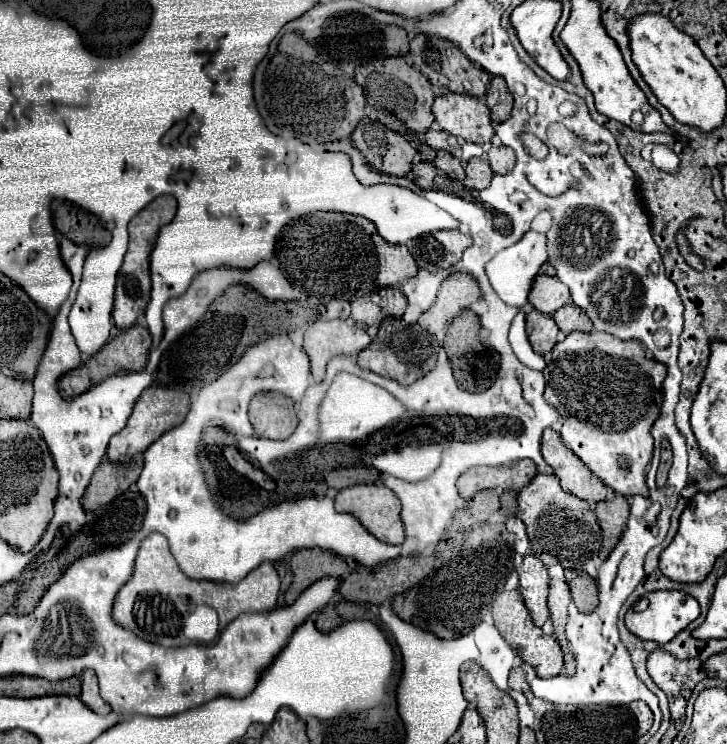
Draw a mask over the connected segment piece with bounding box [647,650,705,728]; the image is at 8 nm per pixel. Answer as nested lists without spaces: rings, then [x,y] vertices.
[[[653,650],[647,658],[647,672],[669,698],[671,724],[675,728],[681,726],[685,720],[687,700],[697,682],[705,678],[701,660],[679,660],[665,650]]]

